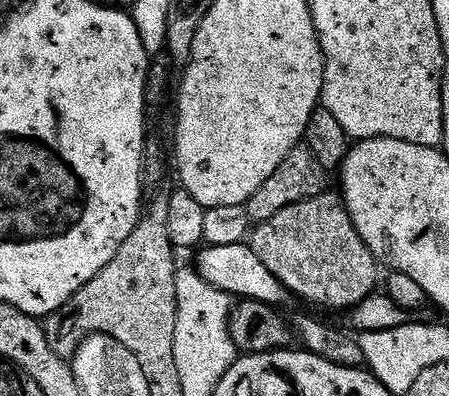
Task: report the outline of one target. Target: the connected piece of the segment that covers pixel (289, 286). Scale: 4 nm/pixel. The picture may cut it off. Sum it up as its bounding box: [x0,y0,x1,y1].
[251,192,379,312]

